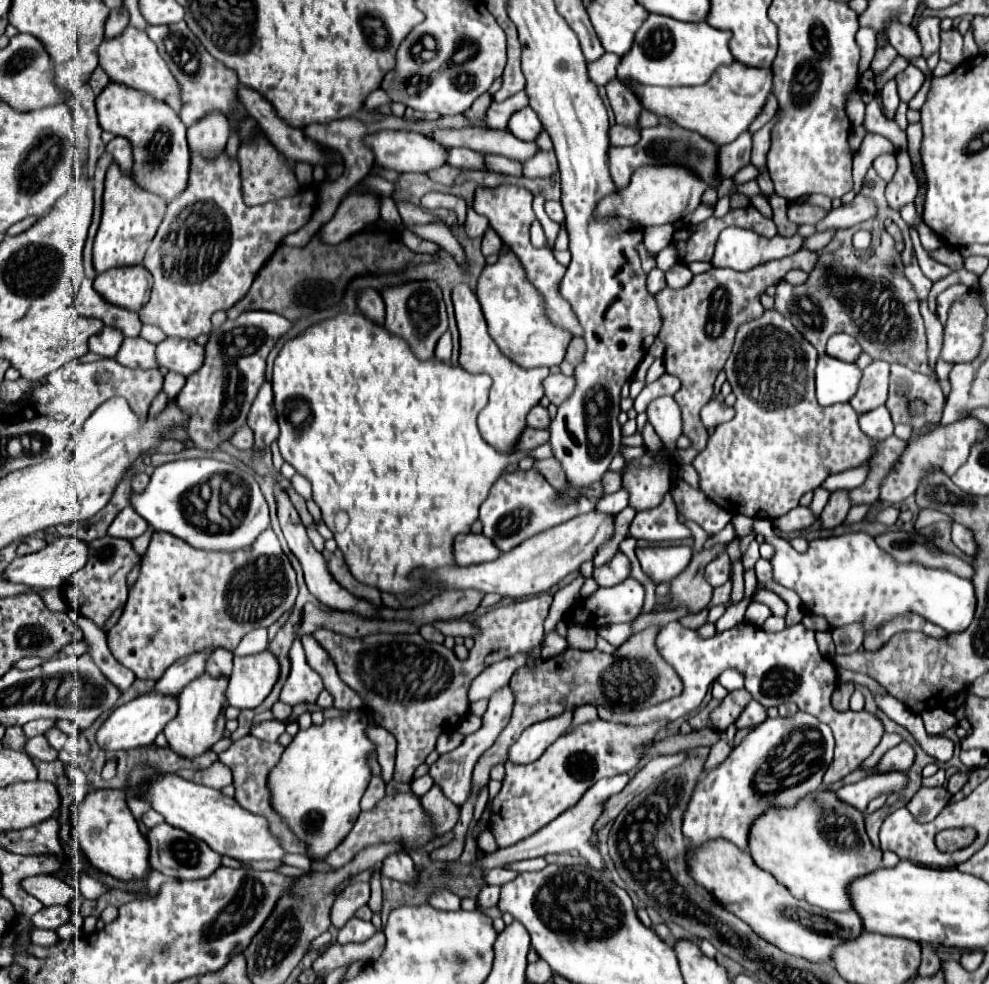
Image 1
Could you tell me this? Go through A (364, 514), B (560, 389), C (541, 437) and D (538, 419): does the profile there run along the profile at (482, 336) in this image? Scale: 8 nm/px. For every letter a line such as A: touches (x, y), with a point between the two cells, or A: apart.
A: touches (482, 408)
B: touches (542, 384)
C: touches (518, 439)
D: touches (527, 412)

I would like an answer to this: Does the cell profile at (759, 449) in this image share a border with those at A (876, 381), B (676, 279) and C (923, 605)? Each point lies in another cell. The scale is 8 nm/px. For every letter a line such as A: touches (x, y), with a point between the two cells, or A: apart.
A: touches (852, 407)
B: apart
C: touches (764, 518)

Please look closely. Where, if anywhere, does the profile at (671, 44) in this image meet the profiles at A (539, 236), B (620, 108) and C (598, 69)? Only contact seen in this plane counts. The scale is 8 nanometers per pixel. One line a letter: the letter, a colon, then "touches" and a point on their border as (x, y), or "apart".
A: apart
B: touches (625, 83)
C: touches (617, 66)

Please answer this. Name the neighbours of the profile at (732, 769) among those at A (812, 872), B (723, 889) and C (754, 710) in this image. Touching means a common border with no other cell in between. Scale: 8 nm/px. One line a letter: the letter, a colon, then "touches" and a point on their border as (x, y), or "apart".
A: touches (777, 807)
B: touches (726, 840)
C: touches (758, 724)

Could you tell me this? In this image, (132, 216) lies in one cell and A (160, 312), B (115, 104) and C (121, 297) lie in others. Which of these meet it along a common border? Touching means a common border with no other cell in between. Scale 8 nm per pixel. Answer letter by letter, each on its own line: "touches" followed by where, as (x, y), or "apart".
A: touches (155, 232)
B: touches (147, 190)
C: touches (119, 266)

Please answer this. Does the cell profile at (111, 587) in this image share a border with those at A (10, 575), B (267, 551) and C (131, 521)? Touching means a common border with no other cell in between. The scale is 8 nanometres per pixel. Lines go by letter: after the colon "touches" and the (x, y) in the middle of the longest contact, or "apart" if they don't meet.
A: touches (84, 565)
B: touches (126, 599)
C: touches (119, 537)

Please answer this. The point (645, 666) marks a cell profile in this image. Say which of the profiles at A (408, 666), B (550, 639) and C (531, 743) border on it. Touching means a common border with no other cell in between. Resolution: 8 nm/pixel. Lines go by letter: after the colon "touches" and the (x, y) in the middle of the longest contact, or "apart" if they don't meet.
A: touches (535, 667)
B: touches (555, 655)
C: touches (534, 724)

